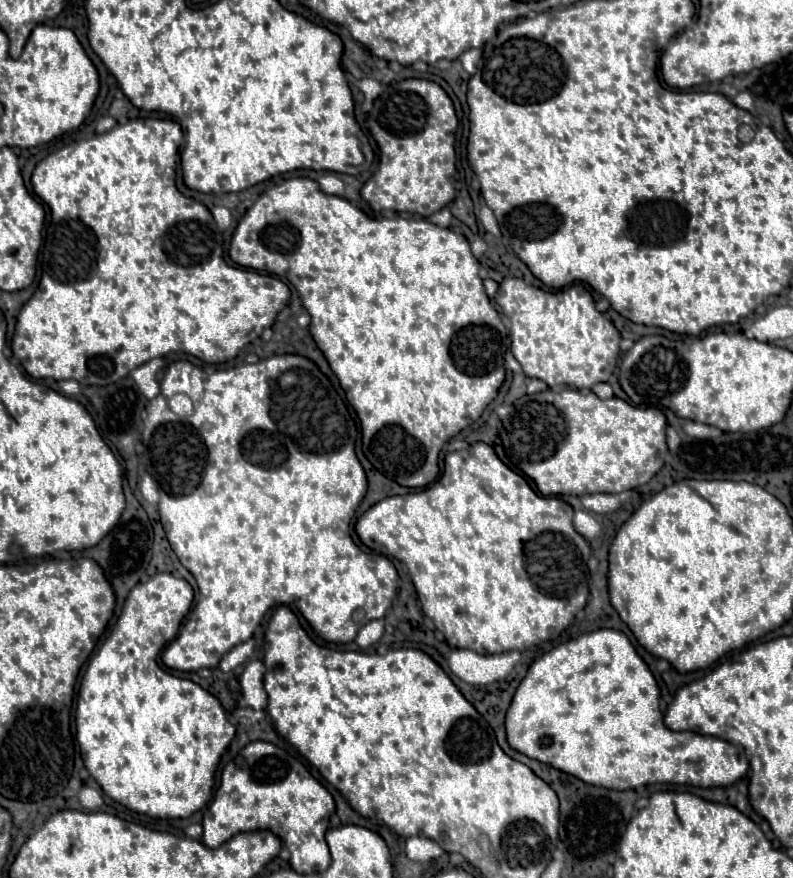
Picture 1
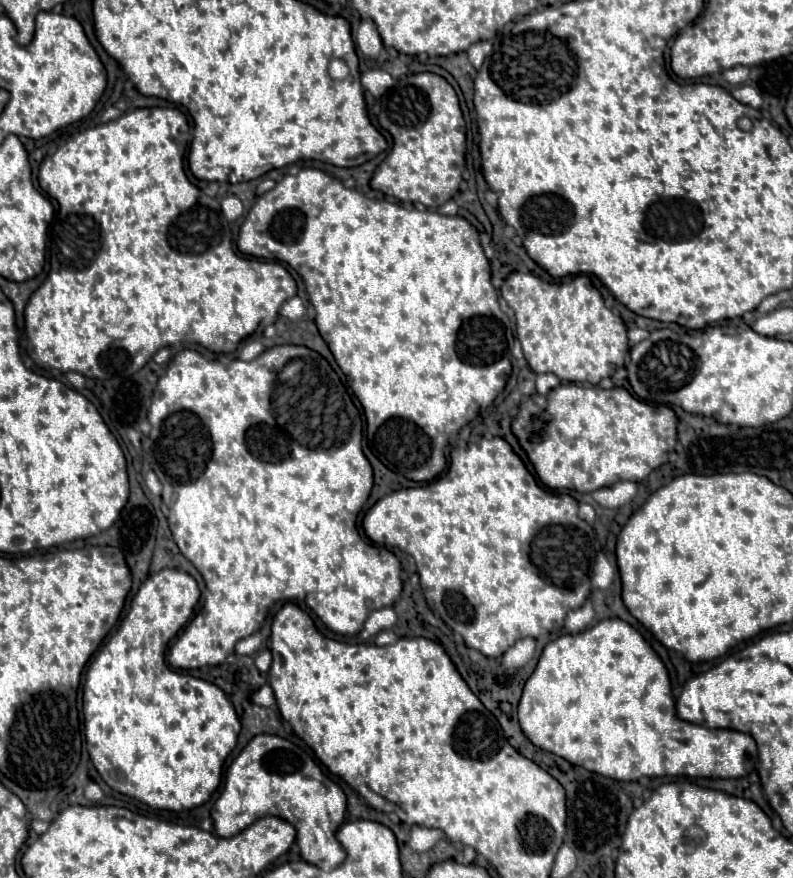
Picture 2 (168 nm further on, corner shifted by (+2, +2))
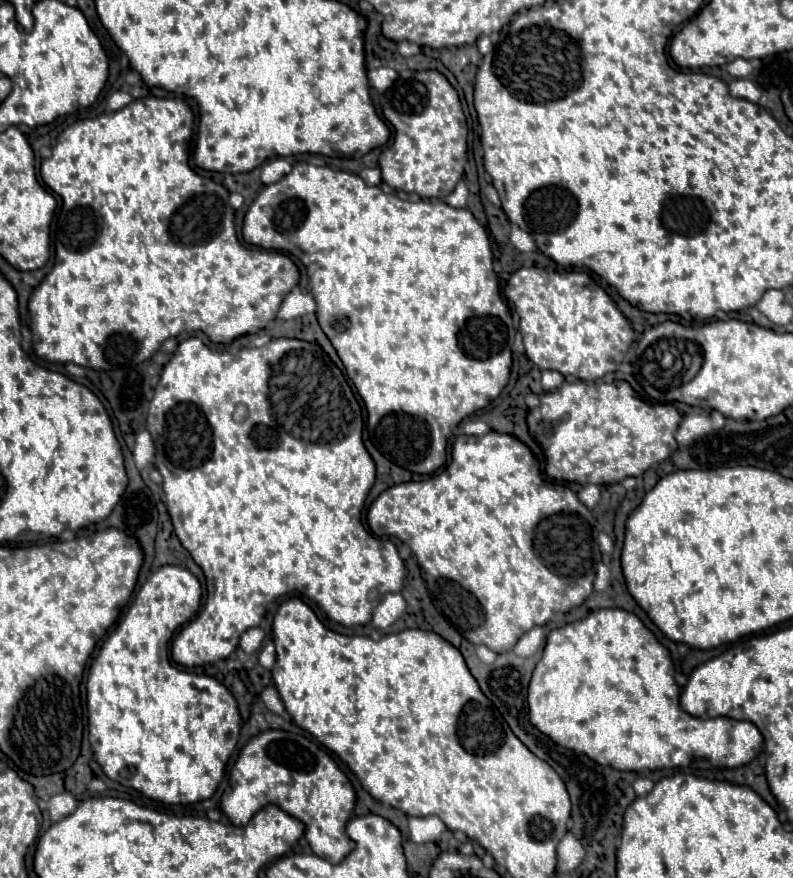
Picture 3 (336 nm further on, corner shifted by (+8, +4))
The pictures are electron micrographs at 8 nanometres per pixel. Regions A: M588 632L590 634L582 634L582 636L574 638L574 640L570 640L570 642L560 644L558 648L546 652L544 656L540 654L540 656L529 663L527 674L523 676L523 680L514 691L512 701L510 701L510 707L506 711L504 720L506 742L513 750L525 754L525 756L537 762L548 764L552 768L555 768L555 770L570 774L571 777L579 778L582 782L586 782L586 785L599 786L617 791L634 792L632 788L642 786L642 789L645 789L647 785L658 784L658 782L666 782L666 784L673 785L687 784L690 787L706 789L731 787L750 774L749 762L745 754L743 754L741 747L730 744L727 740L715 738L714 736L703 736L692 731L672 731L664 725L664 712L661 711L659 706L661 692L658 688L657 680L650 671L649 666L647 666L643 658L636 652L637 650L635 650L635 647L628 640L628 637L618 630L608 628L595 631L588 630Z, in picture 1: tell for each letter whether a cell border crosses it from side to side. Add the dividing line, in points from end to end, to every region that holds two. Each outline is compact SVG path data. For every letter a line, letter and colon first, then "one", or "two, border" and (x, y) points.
A: one

